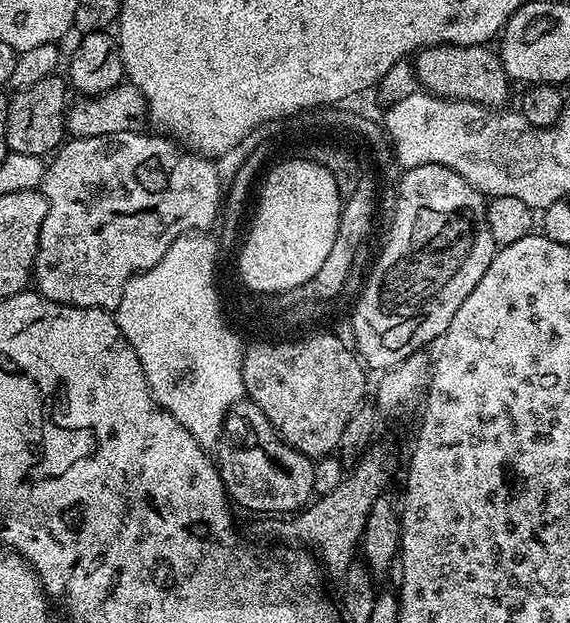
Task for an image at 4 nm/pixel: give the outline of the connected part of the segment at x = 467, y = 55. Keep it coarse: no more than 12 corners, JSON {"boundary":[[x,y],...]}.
{"boundary":[[484,44],[416,53],[418,85],[500,109],[511,81]]}

